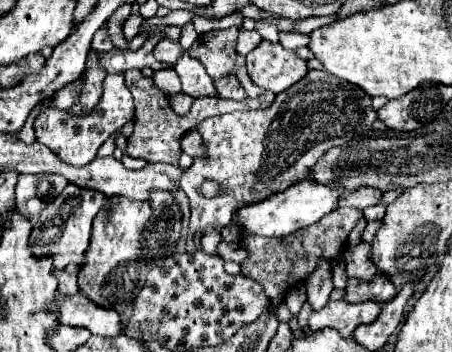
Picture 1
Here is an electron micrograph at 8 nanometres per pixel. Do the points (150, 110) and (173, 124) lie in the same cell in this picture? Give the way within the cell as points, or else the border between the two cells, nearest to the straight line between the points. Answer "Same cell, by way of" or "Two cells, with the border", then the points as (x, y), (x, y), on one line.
Same cell, by way of (163, 117)

